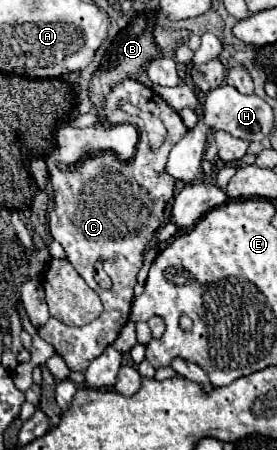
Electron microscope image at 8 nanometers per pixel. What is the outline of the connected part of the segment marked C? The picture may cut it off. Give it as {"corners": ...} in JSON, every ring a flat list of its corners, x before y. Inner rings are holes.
{"corners":[[125,79,119,83,105,101,103,121,109,123,133,123,135,127,143,125,141,119,129,117,119,103,133,103,141,111,149,111,167,127,167,139,161,147,151,149,147,137,141,137,137,145,137,153,131,161,119,161,113,153,101,153,99,157,87,157,75,169,61,169,55,167,53,161,47,161,49,179,53,183,53,197,55,205,49,211,49,231,55,241,63,245,71,265,75,271,87,281,87,285,103,299,103,311,107,317,99,317,89,325,83,327,69,327,57,319,49,319,37,333,51,343,57,353,63,357,71,371,81,371,89,367,93,359,97,359,119,335,123,325,129,319,131,301,133,301,133,287,137,283,137,273,143,265,143,253,147,243,151,241,155,229,165,221,165,207,173,197,175,179,165,173,165,163,171,147,183,139,187,133,185,123,181,121,179,113,171,109,157,93,149,87,141,85,139,81],[103,259,105,271,113,281,111,291,103,291,93,279,93,263]]}

